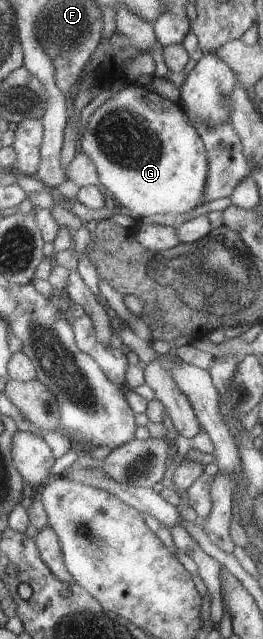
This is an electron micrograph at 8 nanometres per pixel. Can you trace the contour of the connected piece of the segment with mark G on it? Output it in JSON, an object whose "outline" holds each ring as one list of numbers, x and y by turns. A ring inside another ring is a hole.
{"outline":[[128,82,124,90,95,108,77,140,77,150,89,156,100,185,111,193,112,199,140,218,154,214,185,214,202,204,203,184,207,178,203,141,177,102,161,98,147,87]]}

